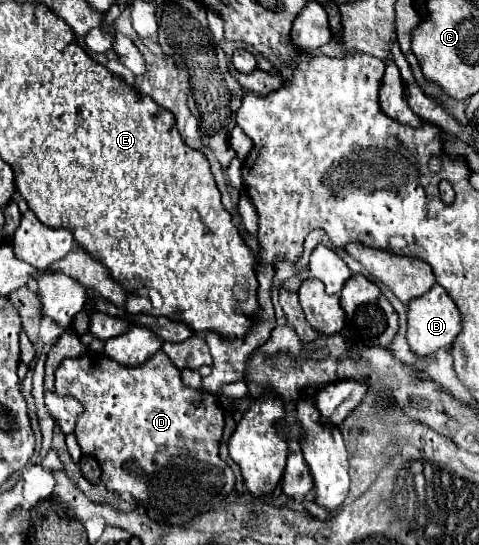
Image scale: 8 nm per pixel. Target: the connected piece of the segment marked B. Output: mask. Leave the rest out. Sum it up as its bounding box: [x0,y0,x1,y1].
[407,284,463,358]

